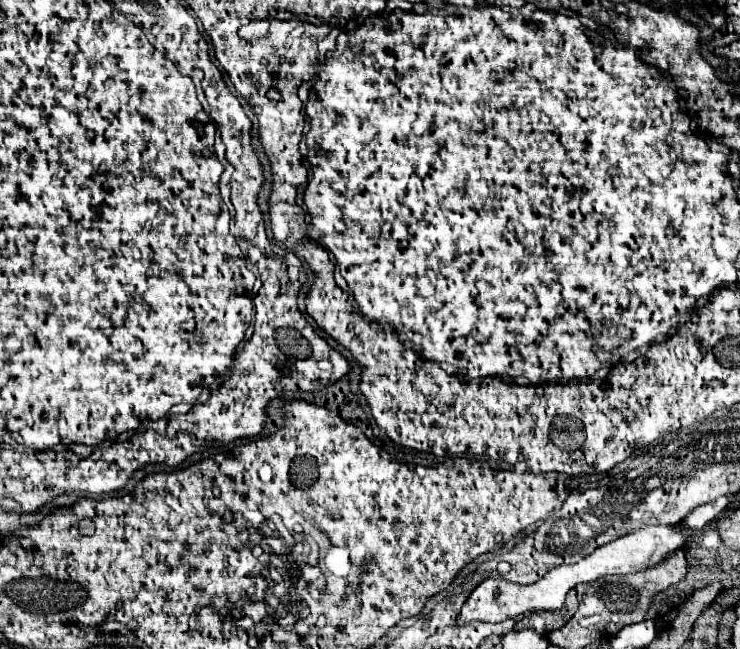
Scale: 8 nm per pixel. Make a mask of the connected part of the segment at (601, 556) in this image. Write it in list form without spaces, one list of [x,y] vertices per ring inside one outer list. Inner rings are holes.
[[[648,526],[630,534],[624,534],[616,538],[614,542],[608,542],[600,548],[596,548],[592,554],[584,556],[582,560],[574,564],[562,564],[546,572],[546,576],[530,586],[514,584],[504,578],[488,578],[482,584],[478,584],[472,594],[468,596],[466,604],[462,606],[458,624],[470,622],[470,620],[484,620],[484,622],[500,622],[504,618],[520,616],[528,610],[560,610],[564,606],[564,598],[568,590],[582,582],[594,582],[604,576],[614,574],[630,574],[654,568],[656,564],[662,564],[666,556],[682,548],[690,538],[694,536],[694,530],[680,530],[678,526]]]

